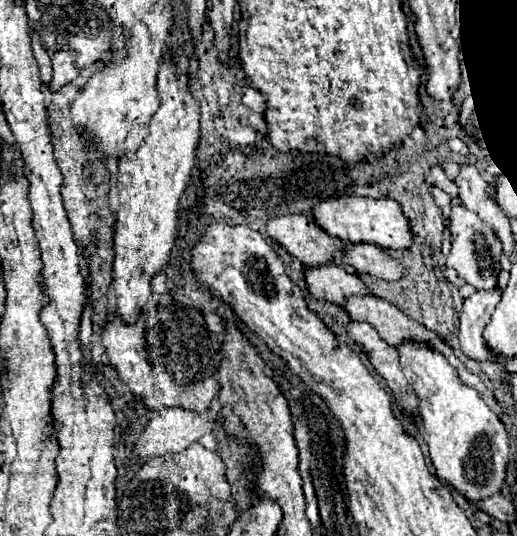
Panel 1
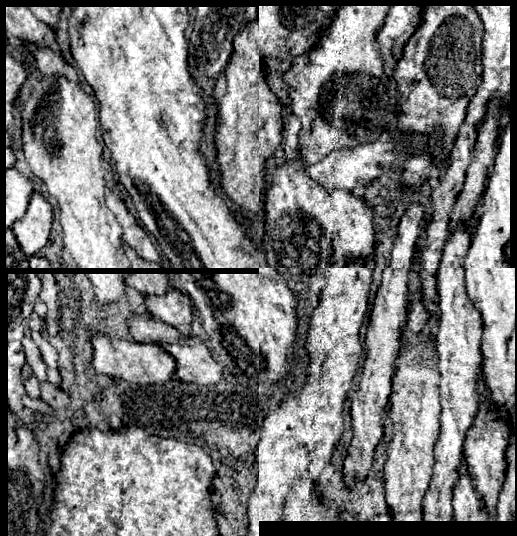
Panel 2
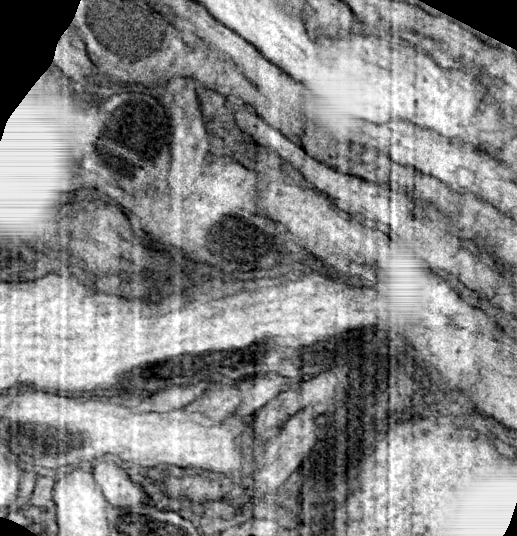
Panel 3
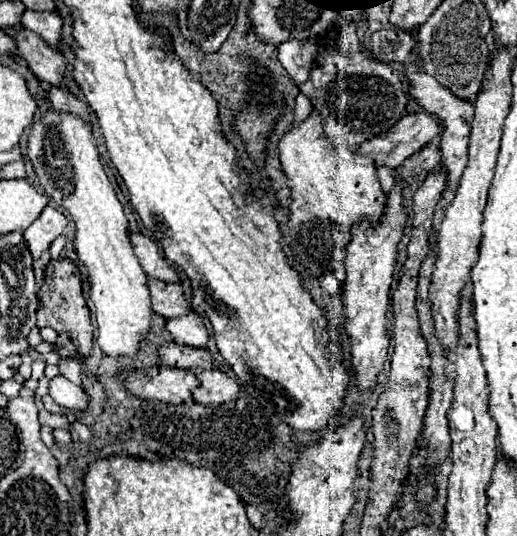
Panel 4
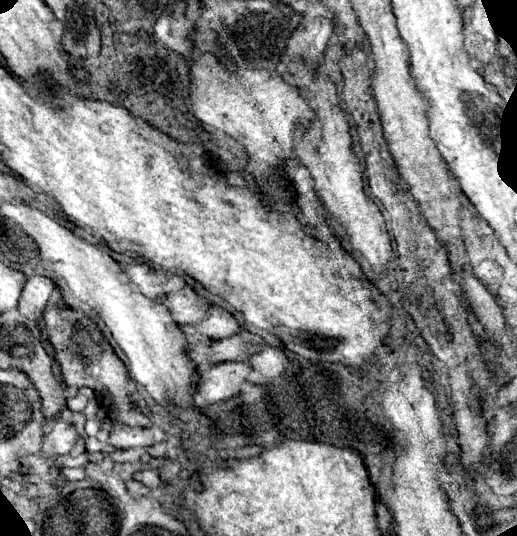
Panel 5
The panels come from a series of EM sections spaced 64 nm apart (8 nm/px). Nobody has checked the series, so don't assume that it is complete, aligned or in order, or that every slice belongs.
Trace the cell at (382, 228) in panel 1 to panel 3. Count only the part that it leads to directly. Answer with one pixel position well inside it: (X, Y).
(293, 445)

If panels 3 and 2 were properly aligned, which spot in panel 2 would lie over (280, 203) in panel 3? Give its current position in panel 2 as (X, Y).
(352, 266)

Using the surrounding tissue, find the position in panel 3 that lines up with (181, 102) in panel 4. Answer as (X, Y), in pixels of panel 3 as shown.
(55, 298)

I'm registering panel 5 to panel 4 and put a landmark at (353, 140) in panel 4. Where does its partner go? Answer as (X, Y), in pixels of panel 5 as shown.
(261, 78)

